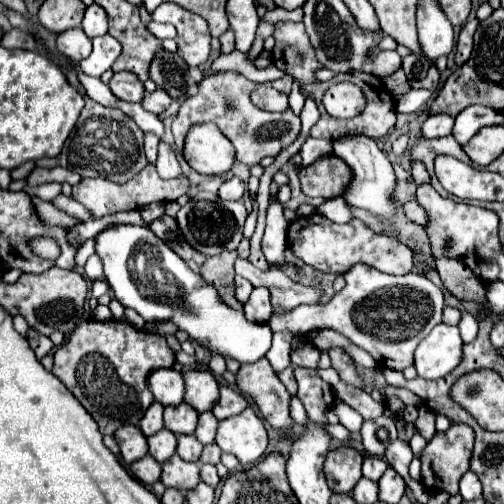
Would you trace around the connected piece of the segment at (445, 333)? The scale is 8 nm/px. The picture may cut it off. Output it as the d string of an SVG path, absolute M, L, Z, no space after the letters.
M438 324L416 348L414 366L424 380L438 380L452 372L462 356L458 326Z

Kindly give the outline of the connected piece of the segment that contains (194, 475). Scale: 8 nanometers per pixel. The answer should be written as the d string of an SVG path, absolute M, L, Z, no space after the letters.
M174 454L170 460L162 464L162 484L168 488L178 488L182 492L188 492L198 486L200 482L200 466L194 462L182 460L178 454Z

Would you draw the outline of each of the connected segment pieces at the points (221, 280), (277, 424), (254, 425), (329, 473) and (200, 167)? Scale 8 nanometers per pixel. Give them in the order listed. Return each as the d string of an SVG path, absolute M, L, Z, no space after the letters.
M222 252L218 256L208 258L202 268L200 276L206 280L206 284L214 286L220 300L228 304L230 308L242 308L238 300L234 298L234 262L238 258L238 252Z
M266 358L254 364L242 364L236 374L236 386L242 394L248 394L266 422L274 430L284 430L294 424L290 416L290 398L284 384L272 372Z
M252 408L226 418L218 424L216 444L222 452L234 454L240 464L254 464L268 446L268 436L262 420Z
M340 446L328 452L324 464L326 482L336 494L350 494L354 484L362 478L362 456L356 448Z
M198 124L186 136L184 160L200 174L218 176L232 168L236 152L232 142L214 124Z

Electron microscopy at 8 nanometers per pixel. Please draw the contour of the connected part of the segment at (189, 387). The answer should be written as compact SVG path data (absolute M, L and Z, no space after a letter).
M204 368L188 370L184 374L184 382L186 382L186 396L184 396L186 404L190 404L196 412L206 412L214 408L220 386L210 370Z

